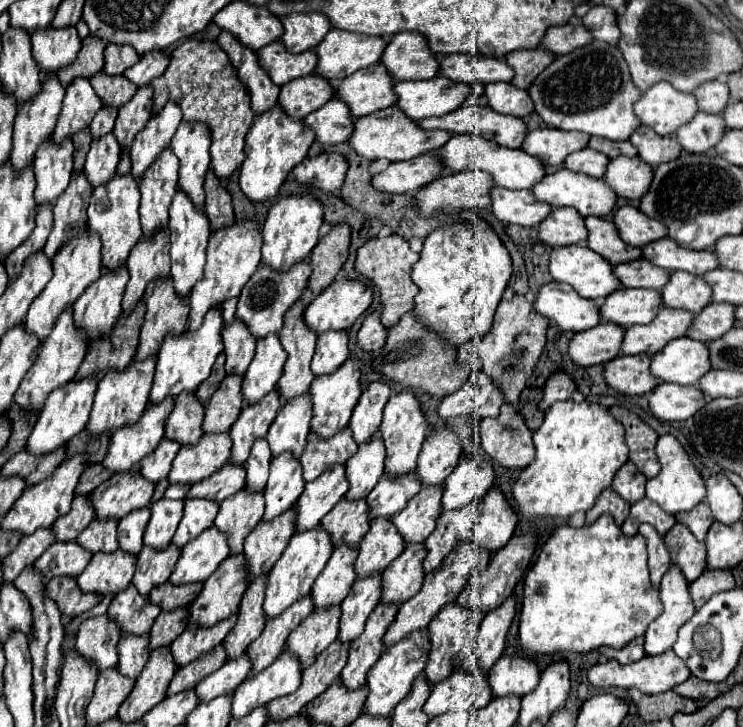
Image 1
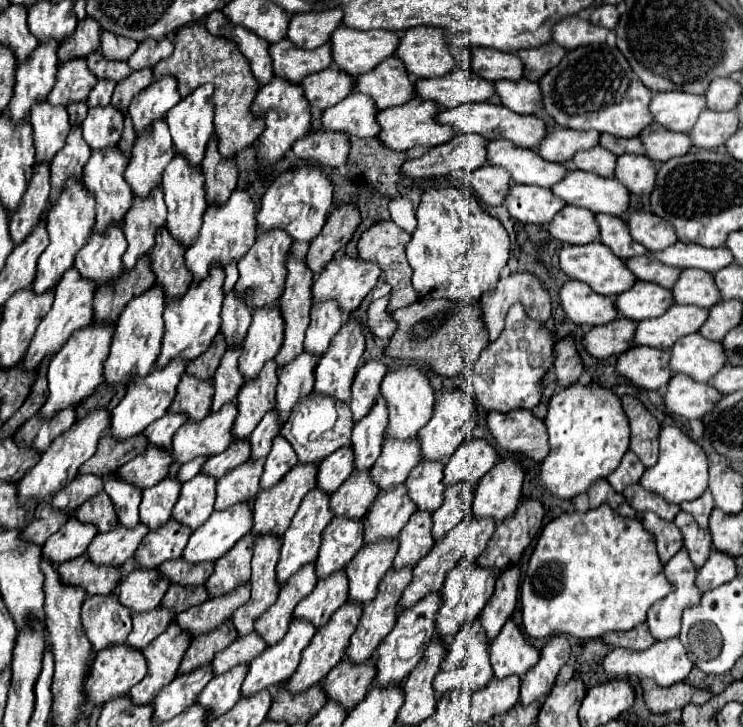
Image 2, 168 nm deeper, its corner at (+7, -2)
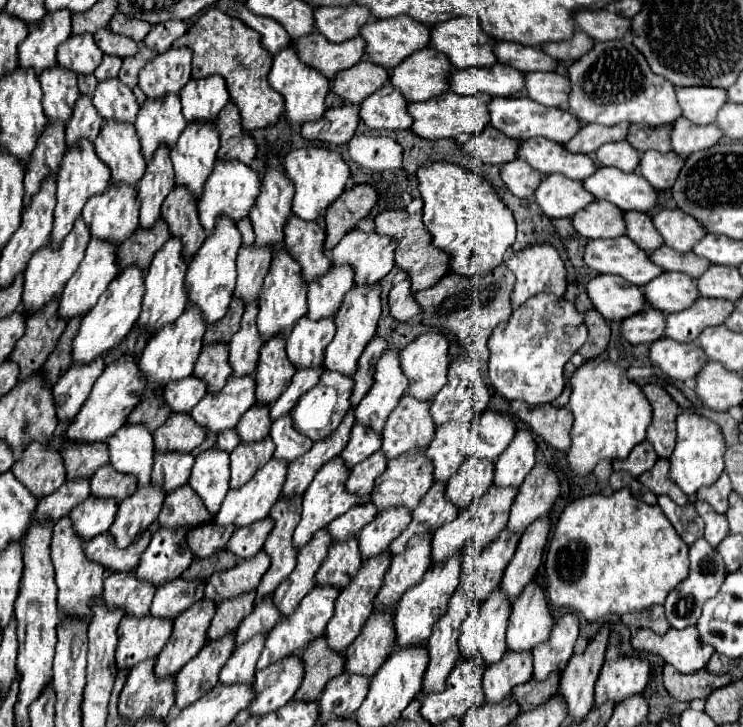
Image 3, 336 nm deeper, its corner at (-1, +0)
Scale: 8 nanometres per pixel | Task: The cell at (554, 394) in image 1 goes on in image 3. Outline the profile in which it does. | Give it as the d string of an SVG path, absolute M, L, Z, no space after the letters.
M588 309L584 317L588 325L588 341L582 345L580 355L584 355L586 359L592 359L604 353L610 339L610 327L608 327L608 321L596 309Z

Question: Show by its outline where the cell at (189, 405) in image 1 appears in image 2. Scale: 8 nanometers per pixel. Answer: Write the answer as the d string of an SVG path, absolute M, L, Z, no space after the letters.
M182 375L170 411L186 413L188 421L202 421L210 413L212 395L212 381L198 381L190 375Z

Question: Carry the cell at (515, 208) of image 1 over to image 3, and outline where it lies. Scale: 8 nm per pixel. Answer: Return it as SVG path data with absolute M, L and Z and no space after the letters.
M562 173L548 175L536 189L536 203L550 219L572 217L592 201L594 197L582 189L582 181L562 177Z

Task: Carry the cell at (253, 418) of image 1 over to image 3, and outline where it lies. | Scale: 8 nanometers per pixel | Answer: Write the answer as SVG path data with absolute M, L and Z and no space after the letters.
M270 337L260 349L258 369L256 369L256 401L260 405L270 405L280 397L280 393L292 381L296 373L294 365L286 357L286 337Z

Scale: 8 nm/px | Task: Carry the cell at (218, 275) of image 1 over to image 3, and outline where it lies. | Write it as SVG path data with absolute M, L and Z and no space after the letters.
M216 161L214 171L206 181L206 191L202 191L202 199L198 199L198 215L204 229L212 231L218 215L228 215L234 221L246 217L258 197L258 187L260 187L260 177L248 165L240 161Z

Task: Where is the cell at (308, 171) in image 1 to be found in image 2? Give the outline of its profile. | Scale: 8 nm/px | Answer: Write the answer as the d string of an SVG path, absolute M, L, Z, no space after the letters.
M310 131L292 147L294 155L302 161L316 161L324 167L342 167L348 161L350 141L348 135L332 131Z

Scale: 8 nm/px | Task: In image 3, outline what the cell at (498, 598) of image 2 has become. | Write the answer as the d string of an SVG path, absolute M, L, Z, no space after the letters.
M550 515L542 517L542 521L534 521L534 525L530 525L530 529L522 533L518 549L502 577L502 589L510 595L510 601L514 601L536 575L542 563L544 547L548 543L548 533L550 533Z

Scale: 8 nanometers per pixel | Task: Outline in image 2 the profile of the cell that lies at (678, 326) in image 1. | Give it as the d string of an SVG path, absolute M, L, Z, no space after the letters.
M672 305L662 317L638 323L632 345L670 349L680 337L696 333L706 321L708 311L694 305Z

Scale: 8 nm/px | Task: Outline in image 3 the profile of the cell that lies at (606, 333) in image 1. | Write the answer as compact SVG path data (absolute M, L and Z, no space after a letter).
M644 309L628 319L622 321L622 335L632 343L646 343L650 345L656 339L664 337L666 327L666 315L658 313L658 309Z

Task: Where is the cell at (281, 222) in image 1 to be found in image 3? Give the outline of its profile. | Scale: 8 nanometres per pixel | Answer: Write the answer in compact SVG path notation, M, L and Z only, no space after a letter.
M302 147L302 149L290 151L284 159L284 167L286 167L286 175L296 185L292 211L304 221L322 219L330 203L340 197L350 177L350 167L344 163L344 159L336 151L328 147Z

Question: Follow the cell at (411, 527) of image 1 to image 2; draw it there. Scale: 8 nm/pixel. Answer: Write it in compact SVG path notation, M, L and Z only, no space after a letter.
M420 461L418 467L406 479L406 489L410 501L416 505L416 511L434 513L444 499L444 463Z

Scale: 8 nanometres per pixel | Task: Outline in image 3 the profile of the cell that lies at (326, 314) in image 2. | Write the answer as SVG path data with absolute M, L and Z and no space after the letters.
M332 265L326 275L310 281L308 285L308 317L324 319L328 315L336 315L346 291L350 291L352 285L354 271L350 265L342 265L342 269L334 269Z

